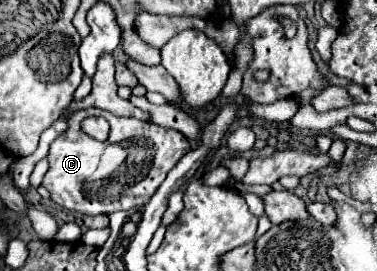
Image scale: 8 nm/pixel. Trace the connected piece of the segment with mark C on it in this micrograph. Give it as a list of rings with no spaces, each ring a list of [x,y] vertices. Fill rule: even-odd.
[[[86,108],[74,112],[68,120],[66,132],[60,134],[50,144],[48,152],[50,168],[42,180],[42,186],[50,192],[52,200],[58,206],[80,214],[98,216],[98,214],[112,214],[118,210],[130,210],[146,204],[154,196],[158,186],[164,182],[166,174],[188,152],[190,152],[190,142],[178,130],[162,128],[154,122],[140,122],[136,118],[118,118],[100,108]],[[78,116],[104,116],[110,122],[108,144],[122,144],[122,148],[128,152],[124,164],[120,164],[112,174],[104,178],[96,176],[100,150],[96,146],[96,140],[78,132]]]

